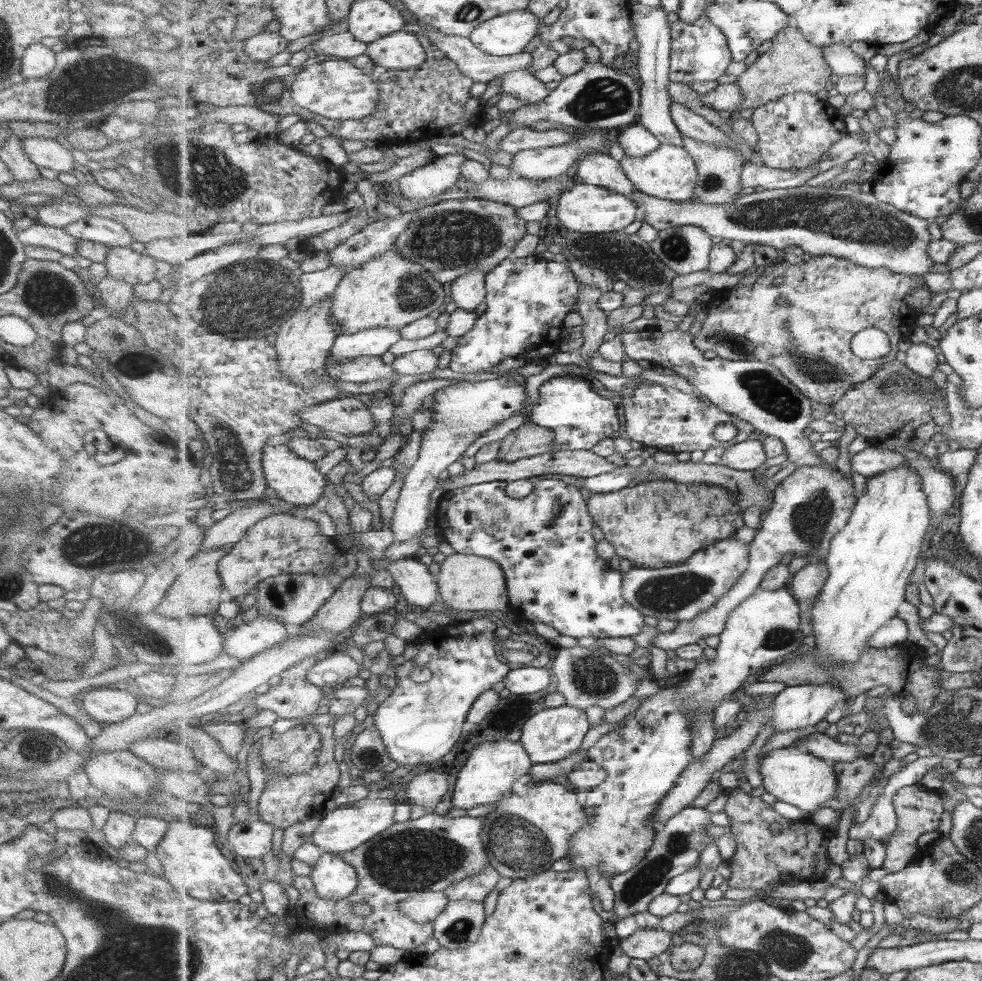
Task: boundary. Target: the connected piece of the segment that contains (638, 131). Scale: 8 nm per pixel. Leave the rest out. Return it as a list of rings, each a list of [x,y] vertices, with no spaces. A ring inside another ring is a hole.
[[[639,122],[619,129],[616,138],[625,154],[635,158],[647,156],[662,145],[661,139]]]

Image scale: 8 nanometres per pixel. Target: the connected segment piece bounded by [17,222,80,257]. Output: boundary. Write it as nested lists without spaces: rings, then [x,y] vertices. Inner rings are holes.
[[[37,222],[21,228],[17,236],[24,246],[48,248],[72,257],[76,254],[76,244],[80,241],[70,237],[63,229],[43,226]]]

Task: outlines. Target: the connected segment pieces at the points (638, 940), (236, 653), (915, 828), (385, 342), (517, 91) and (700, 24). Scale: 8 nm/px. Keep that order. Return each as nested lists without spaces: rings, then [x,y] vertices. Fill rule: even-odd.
[[[659,929],[640,930],[629,938],[620,940],[621,948],[627,956],[650,961],[675,946],[673,933]]]
[[[260,615],[233,629],[225,626],[224,631],[224,651],[241,662],[251,661],[289,638],[286,624],[276,618]]]
[[[921,786],[901,788],[894,797],[894,805],[898,816],[897,830],[883,840],[886,855],[882,868],[888,873],[896,873],[907,868],[922,850],[917,845],[919,836],[923,836],[925,832],[937,831],[941,818],[945,814],[943,808],[943,798],[936,790],[925,790]]]
[[[377,328],[355,334],[341,334],[336,338],[330,358],[353,360],[358,356],[380,357],[402,339],[400,330]]]
[[[528,70],[514,71],[497,79],[500,80],[502,93],[515,96],[523,105],[541,103],[552,92]]]
[[[704,12],[695,23],[685,23],[679,19],[671,24],[672,58],[670,61],[670,80],[685,85],[695,81],[717,81],[727,73],[734,61],[729,49],[727,36]]]

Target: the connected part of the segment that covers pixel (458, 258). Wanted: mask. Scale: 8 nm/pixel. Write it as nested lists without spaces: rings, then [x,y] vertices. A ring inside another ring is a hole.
[[[465,198],[461,200],[442,200],[423,207],[414,214],[414,219],[395,241],[394,248],[407,260],[422,264],[437,280],[443,284],[452,284],[460,276],[472,270],[488,272],[499,266],[504,260],[513,257],[513,250],[527,236],[527,221],[521,220],[514,206],[489,199]]]

